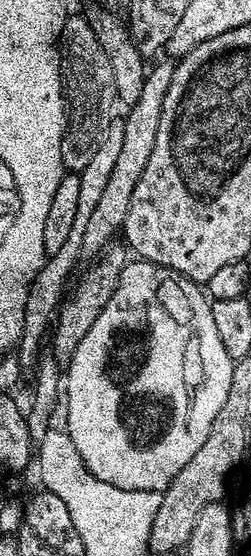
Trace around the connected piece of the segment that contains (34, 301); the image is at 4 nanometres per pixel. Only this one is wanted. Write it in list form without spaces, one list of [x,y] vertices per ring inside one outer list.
[[[114,116],[108,125],[107,132],[103,134],[98,151],[94,152],[94,157],[90,160],[90,164],[82,171],[79,171],[78,205],[77,215],[74,216],[73,231],[69,233],[69,238],[66,239],[66,242],[59,248],[58,252],[52,254],[48,259],[45,259],[44,266],[32,282],[29,295],[27,296],[26,312],[23,314],[23,335],[16,345],[16,352],[19,356],[21,369],[33,369],[37,363],[39,354],[41,353],[41,337],[45,334],[47,328],[49,331],[53,318],[59,306],[63,303],[66,280],[75,268],[78,260],[81,261],[83,257],[87,223],[89,223],[91,219],[91,213],[94,212],[95,205],[98,204],[99,198],[102,197],[103,189],[106,188],[107,181],[110,180],[114,165],[118,162],[124,132],[124,118]]]

